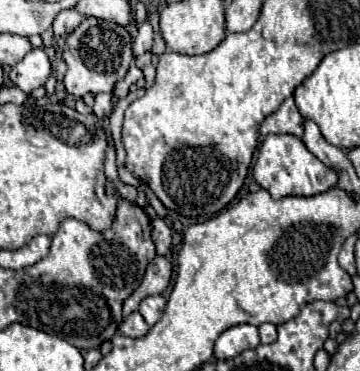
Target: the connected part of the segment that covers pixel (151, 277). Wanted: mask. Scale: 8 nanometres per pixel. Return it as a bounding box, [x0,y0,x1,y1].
[123,256,173,318]

